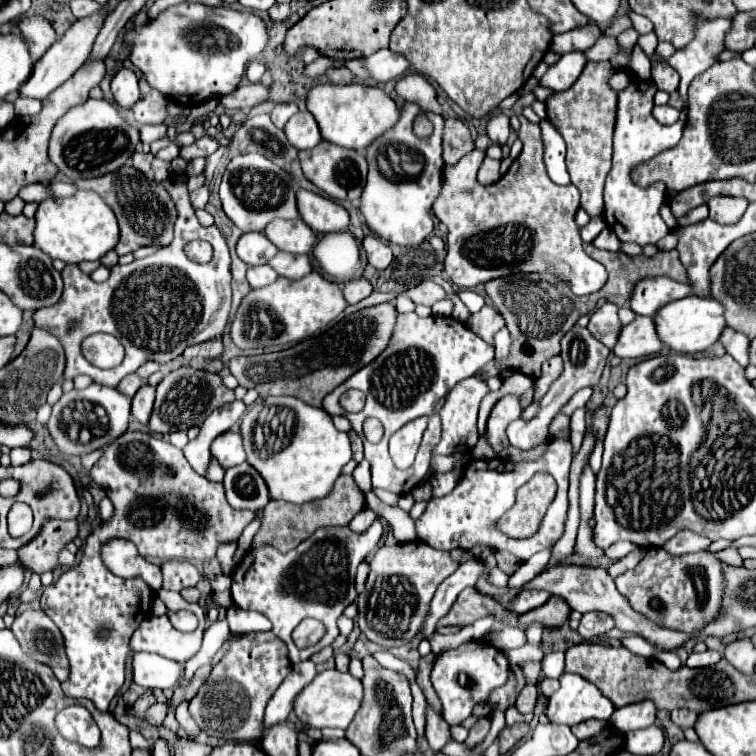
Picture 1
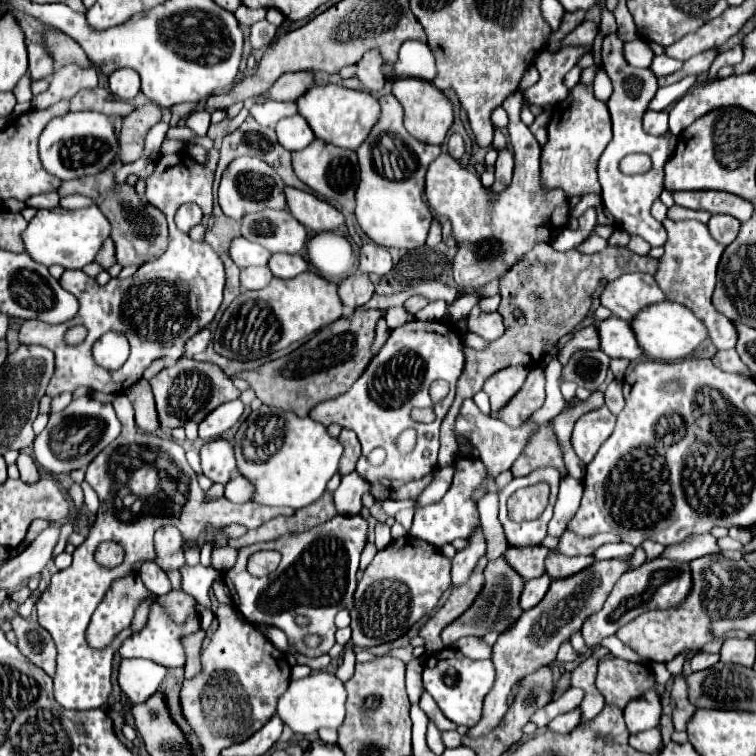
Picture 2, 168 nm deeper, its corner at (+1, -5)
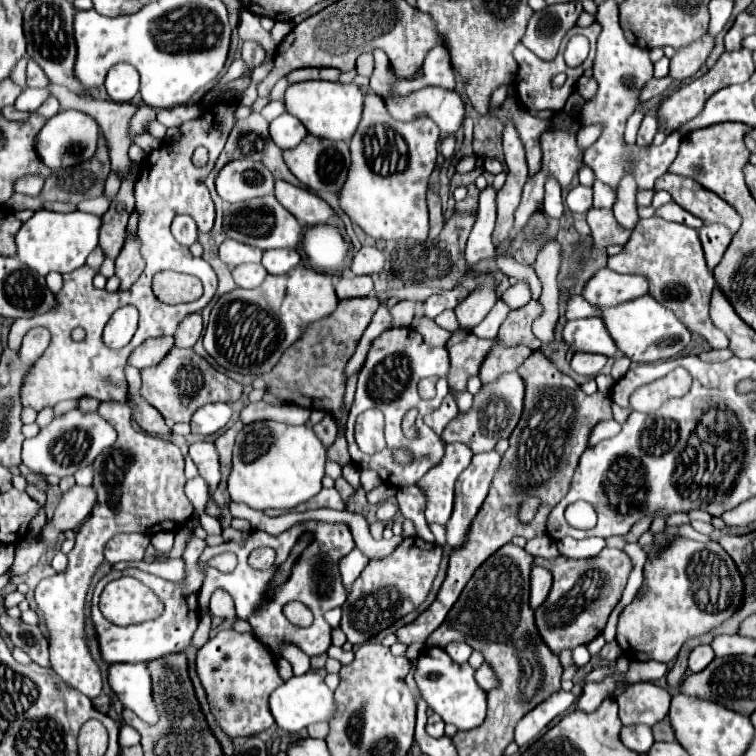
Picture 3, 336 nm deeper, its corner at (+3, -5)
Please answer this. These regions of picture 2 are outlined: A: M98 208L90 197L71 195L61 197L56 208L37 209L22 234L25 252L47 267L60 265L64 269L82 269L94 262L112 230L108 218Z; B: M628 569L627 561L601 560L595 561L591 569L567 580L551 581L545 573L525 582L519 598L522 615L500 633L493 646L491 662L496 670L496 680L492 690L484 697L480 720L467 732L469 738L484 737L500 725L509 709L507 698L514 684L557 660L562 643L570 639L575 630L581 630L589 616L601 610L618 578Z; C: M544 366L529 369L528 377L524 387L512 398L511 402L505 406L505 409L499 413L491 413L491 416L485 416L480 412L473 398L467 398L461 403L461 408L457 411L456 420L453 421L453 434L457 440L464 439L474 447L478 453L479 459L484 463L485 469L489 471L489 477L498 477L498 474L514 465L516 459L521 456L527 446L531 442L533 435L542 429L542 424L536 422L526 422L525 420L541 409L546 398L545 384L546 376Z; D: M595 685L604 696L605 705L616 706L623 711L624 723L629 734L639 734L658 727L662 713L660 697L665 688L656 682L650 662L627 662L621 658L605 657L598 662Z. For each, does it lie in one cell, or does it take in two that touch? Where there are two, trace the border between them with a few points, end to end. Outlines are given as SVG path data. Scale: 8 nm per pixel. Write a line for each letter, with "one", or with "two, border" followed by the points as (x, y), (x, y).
A: two, border (92, 203), (79, 208), (59, 206)
B: two, border (551, 581), (548, 589), (537, 604), (522, 611)
C: two, border (490, 416), (498, 417), (512, 426), (517, 426), (524, 421)
D: two, border (659, 697), (652, 690), (649, 690), (641, 697), (633, 699), (623, 711)

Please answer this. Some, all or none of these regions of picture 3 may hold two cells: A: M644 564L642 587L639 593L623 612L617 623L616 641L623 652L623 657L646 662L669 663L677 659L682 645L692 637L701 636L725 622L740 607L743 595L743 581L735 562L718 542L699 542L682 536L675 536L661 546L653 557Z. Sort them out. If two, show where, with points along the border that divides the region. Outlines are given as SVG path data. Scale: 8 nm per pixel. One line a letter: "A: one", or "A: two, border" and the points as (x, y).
A: one

